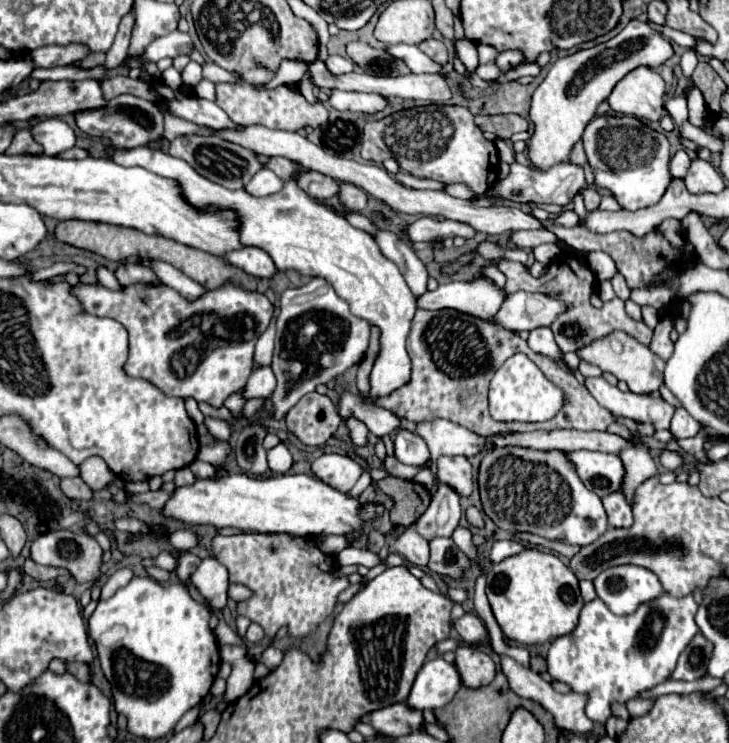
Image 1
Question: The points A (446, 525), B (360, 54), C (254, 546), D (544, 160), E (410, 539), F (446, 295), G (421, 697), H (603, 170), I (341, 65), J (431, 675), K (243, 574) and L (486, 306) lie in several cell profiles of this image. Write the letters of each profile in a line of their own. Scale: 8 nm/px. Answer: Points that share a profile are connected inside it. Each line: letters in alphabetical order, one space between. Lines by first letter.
A
B
C K
D
E
F L
G J
H
I

